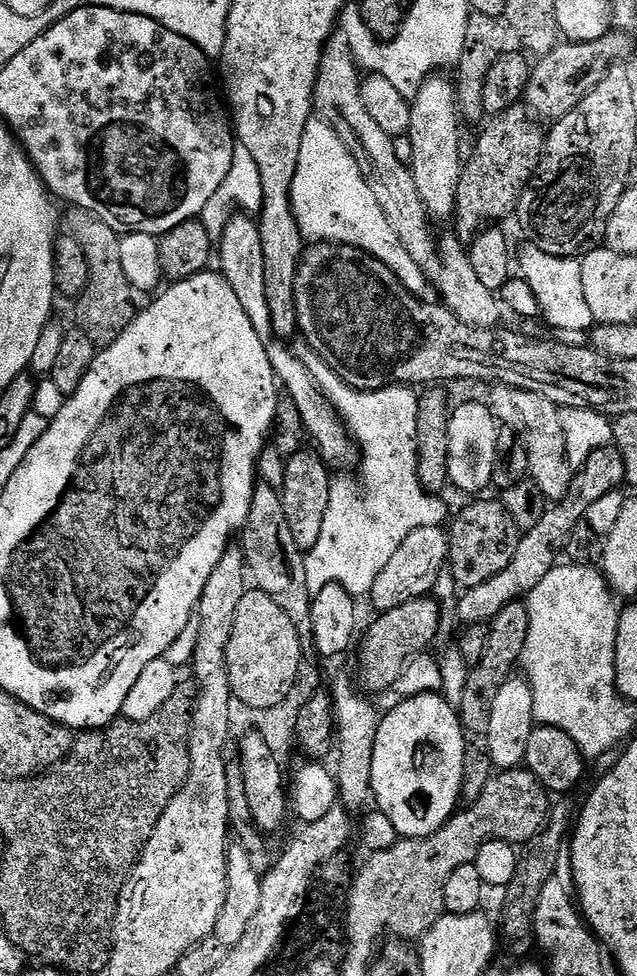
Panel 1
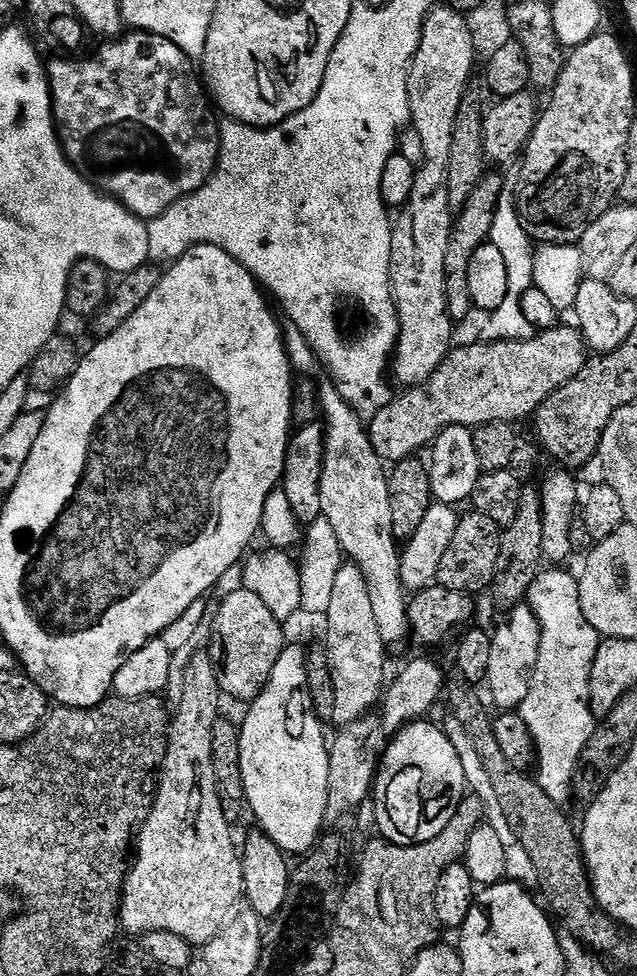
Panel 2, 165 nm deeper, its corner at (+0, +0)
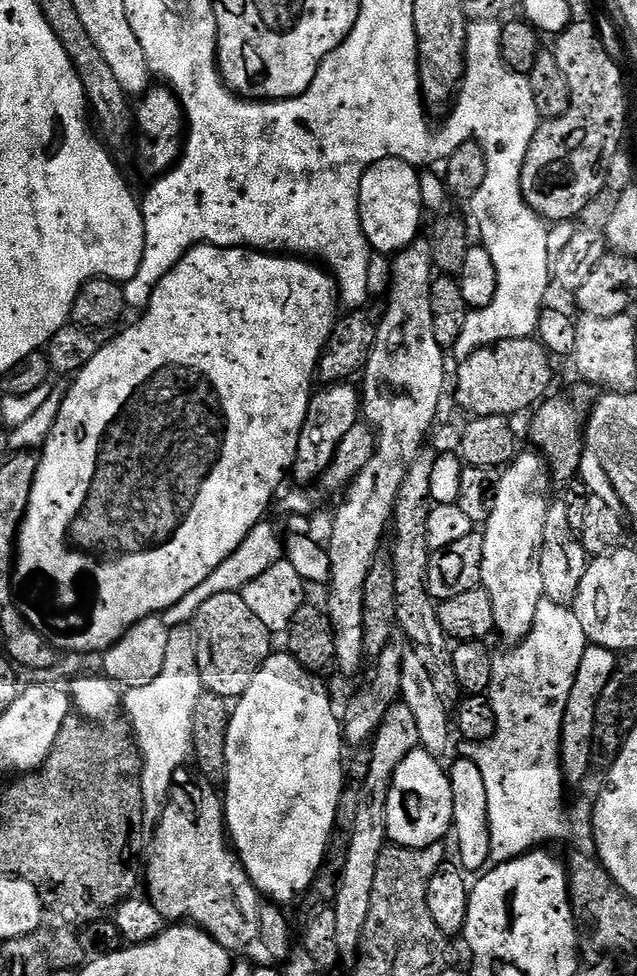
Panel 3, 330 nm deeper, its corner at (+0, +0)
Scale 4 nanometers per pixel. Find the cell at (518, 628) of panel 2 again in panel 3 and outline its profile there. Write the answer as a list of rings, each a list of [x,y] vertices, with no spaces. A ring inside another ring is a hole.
[[[521,451],[499,473],[490,497],[488,518],[482,525],[484,541],[480,582],[493,603],[495,631],[512,646],[528,637],[534,626],[534,614],[538,614],[538,602],[546,599],[540,555],[550,503],[550,473],[541,453],[527,451]]]

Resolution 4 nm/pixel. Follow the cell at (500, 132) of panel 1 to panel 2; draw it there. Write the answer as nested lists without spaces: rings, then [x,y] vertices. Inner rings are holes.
[[[492,174],[485,175],[484,179],[478,182],[474,194],[470,194],[464,209],[455,217],[452,233],[446,246],[446,262],[444,263],[446,306],[448,307],[448,315],[452,317],[453,321],[460,322],[468,315],[473,315],[469,281],[470,258],[474,258],[474,250],[478,250],[478,246],[489,243],[494,226],[494,214],[497,206],[500,205],[500,197],[505,195],[505,192],[506,188],[498,177],[492,176]]]

